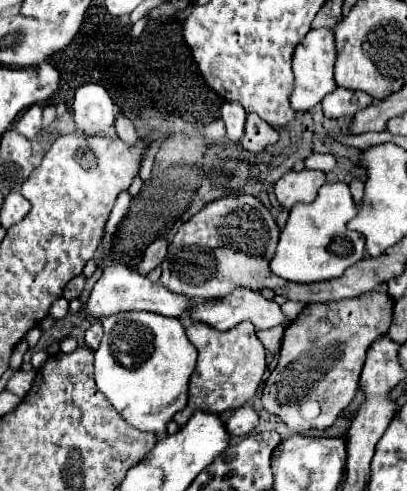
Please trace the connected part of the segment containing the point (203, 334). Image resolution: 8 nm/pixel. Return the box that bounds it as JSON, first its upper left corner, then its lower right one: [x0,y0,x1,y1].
[173,321,265,427]

